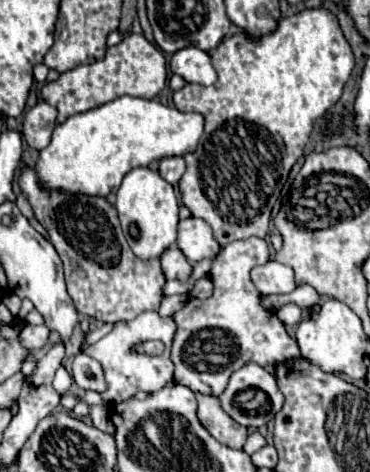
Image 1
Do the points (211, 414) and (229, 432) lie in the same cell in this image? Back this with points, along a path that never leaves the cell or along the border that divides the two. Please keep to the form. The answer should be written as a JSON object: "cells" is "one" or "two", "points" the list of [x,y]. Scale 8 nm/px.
{"cells":"one","points":[[222,423]]}

